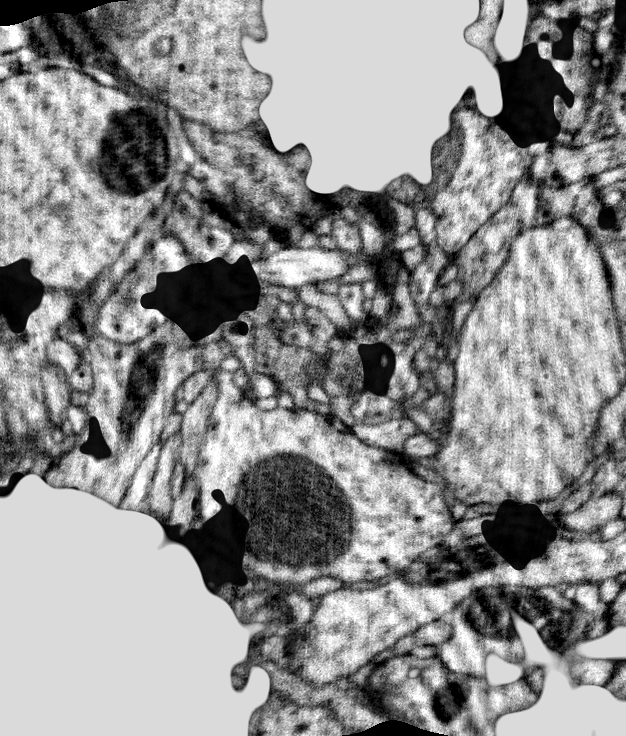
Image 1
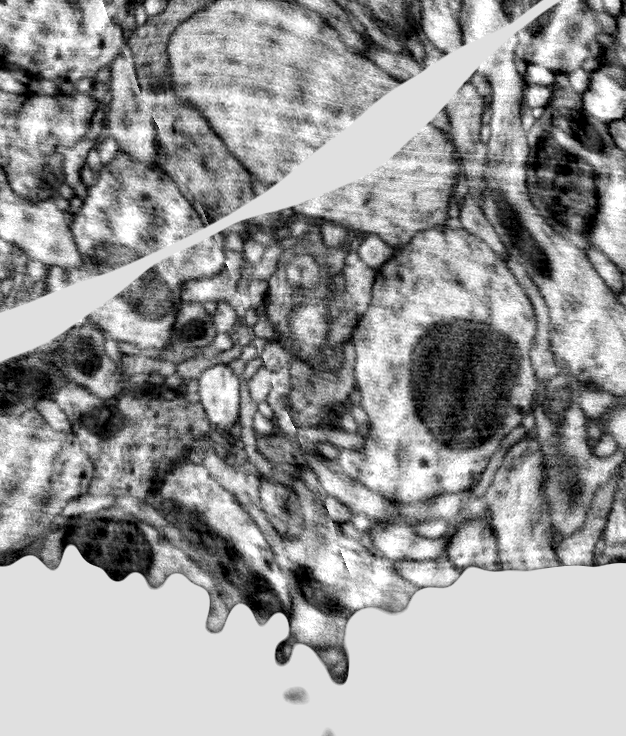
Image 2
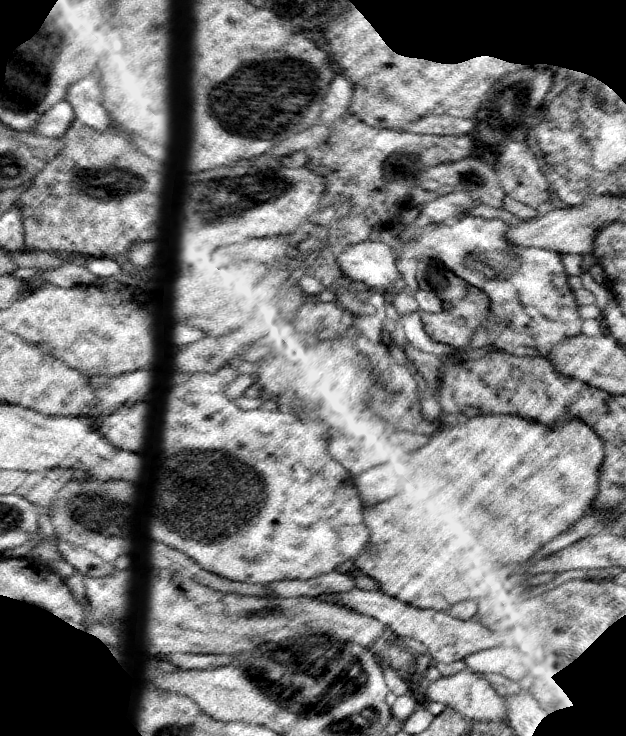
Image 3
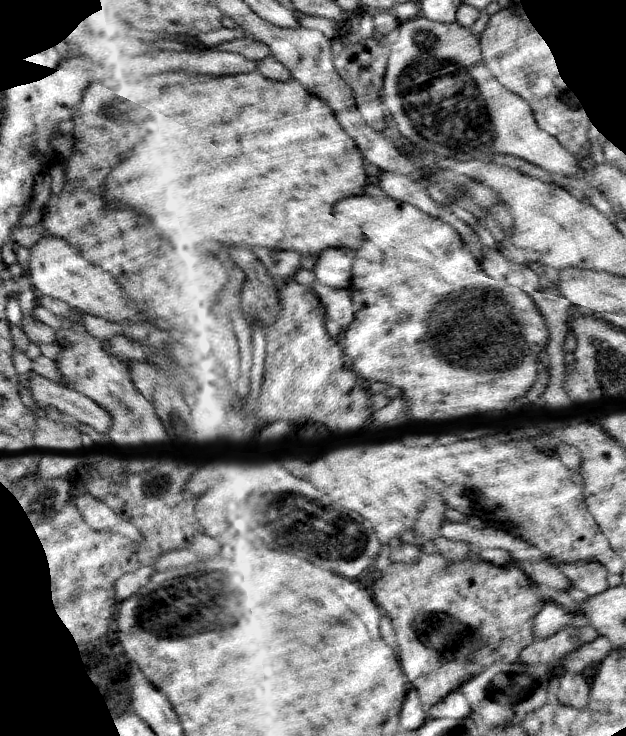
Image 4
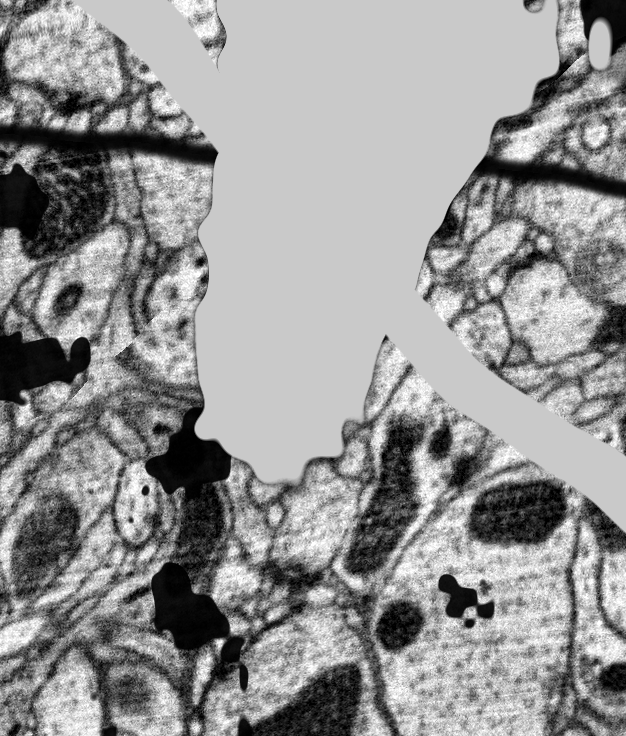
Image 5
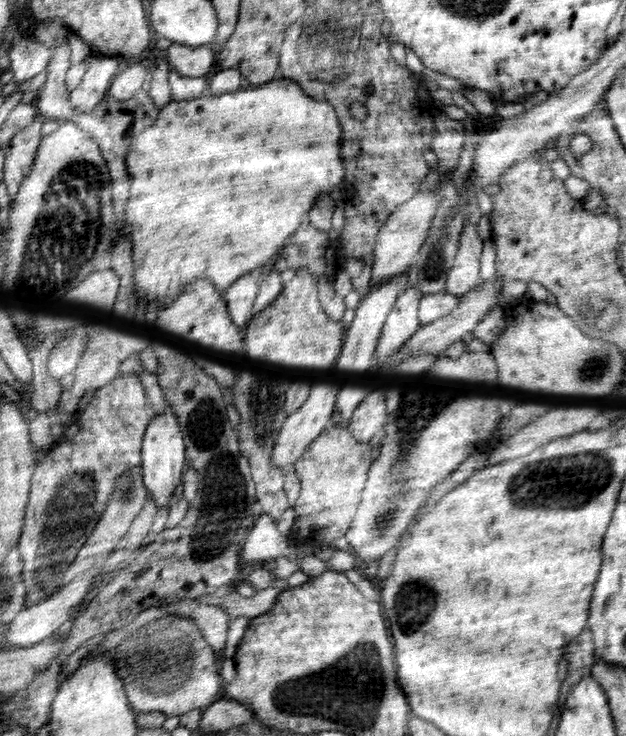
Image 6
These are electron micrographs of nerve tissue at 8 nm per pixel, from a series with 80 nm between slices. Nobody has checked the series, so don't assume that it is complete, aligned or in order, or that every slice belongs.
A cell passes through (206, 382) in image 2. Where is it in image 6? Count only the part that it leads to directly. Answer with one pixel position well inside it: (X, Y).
(403, 322)

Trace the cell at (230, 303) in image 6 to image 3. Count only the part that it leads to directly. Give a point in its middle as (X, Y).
(377, 484)

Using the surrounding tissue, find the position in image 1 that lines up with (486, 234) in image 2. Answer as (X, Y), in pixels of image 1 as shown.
(447, 541)

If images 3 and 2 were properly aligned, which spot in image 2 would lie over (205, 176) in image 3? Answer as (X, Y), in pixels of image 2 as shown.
(200, 558)

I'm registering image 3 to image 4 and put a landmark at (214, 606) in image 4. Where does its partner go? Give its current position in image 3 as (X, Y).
(243, 105)

